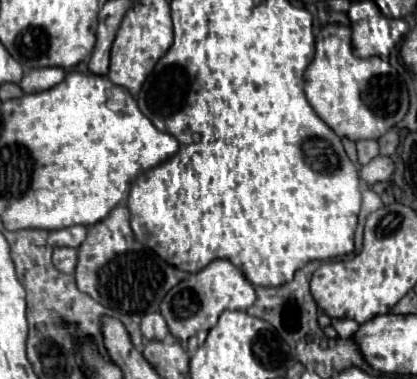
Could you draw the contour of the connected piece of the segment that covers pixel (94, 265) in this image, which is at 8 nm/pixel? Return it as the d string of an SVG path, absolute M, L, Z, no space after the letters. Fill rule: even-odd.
M123 204L115 206L105 220L89 226L87 238L79 246L77 252L79 252L79 262L77 262L77 268L75 268L75 278L77 278L79 290L89 294L93 300L97 300L99 304L113 310L119 316L131 316L133 314L133 316L141 318L143 314L159 312L159 304L161 304L163 296L185 278L183 270L167 264L153 250L149 250L147 246L143 246L141 242L135 240L133 230L129 226L129 210Z

